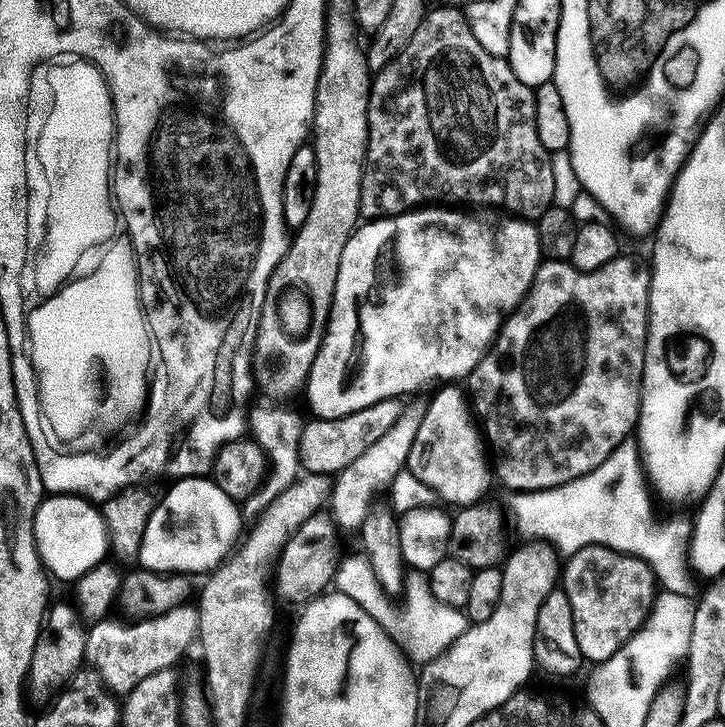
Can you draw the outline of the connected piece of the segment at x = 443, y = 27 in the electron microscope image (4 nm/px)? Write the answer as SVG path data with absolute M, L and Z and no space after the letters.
M436 8L425 11L424 21L418 26L418 30L414 30L414 38L404 40L402 46L404 49L381 70L380 73L373 75L370 80L370 91L368 94L368 149L364 155L364 173L360 179L360 215L365 221L374 220L385 216L394 216L402 212L410 212L421 206L432 206L437 202L455 202L460 206L468 206L464 204L501 204L506 211L512 212L513 217L523 218L529 222L536 222L549 207L553 205L554 198L554 170L552 169L552 156L542 146L542 142L538 142L538 130L536 129L536 93L533 89L528 88L522 82L518 82L518 78L514 74L514 70L502 56L495 56L486 50L482 50L482 46L478 46L478 38L474 38L474 30L470 30L468 19L464 16L463 11L456 8Z

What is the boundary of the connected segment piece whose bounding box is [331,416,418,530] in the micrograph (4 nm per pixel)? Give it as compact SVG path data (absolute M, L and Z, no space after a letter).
M408 416L408 420L401 418L398 420L400 424L394 422L396 428L390 426L392 432L386 430L386 434L382 434L382 438L378 438L378 442L374 442L374 446L366 450L366 454L354 458L354 462L350 462L350 466L346 466L335 477L336 485L332 488L333 517L331 516L331 519L333 521L336 519L342 527L359 529L364 520L370 516L368 507L371 506L372 499L383 488L385 491L399 472L405 471L410 446L414 442L414 434L418 434L418 427L416 420L412 420L412 416Z

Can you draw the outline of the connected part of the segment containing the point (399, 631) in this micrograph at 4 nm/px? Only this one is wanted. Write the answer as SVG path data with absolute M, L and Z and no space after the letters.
M347 555L337 565L333 583L337 591L362 605L363 609L387 631L388 636L400 645L401 651L414 664L428 663L440 655L448 646L450 639L460 635L468 627L468 619L463 611L438 602L429 590L427 577L418 570L409 571L405 575L402 587L404 600L398 606L391 602L393 599L389 593L383 591L371 564L363 555L350 557Z

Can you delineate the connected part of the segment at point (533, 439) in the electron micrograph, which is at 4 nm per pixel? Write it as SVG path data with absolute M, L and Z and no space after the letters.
M618 254L606 266L593 272L580 272L571 262L545 259L536 269L528 294L518 307L501 323L494 343L485 352L483 358L466 377L466 388L470 393L470 404L482 425L487 447L494 457L494 476L508 488L517 488L520 492L531 494L546 488L556 488L574 478L590 474L624 440L633 435L640 419L640 379L644 373L644 347L648 341L648 314L650 311L650 293L652 277L649 269L625 254Z

